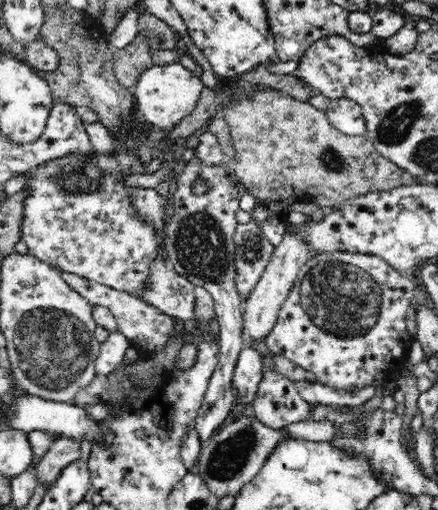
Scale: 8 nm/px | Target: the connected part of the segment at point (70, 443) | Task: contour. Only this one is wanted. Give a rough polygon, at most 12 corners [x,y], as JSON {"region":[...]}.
{"region":[[55,438],[34,473],[46,490],[59,472],[80,459],[81,445]]}

